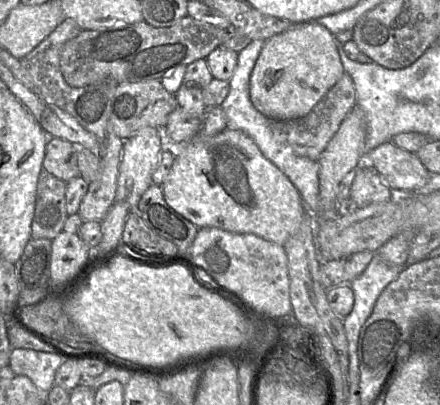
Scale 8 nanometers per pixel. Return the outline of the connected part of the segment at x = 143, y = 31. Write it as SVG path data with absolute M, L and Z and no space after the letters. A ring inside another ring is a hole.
M189 16L170 27L152 27L144 21L118 23L98 30L82 30L72 19L65 19L36 48L21 59L21 64L33 83L47 100L70 114L76 121L98 139L101 146L101 168L99 177L88 184L78 214L83 222L102 221L116 201L119 164L121 162L123 140L110 129L111 100L119 84L160 80L168 72L179 66L188 66L199 59L206 59L224 41L224 29L197 21Z

